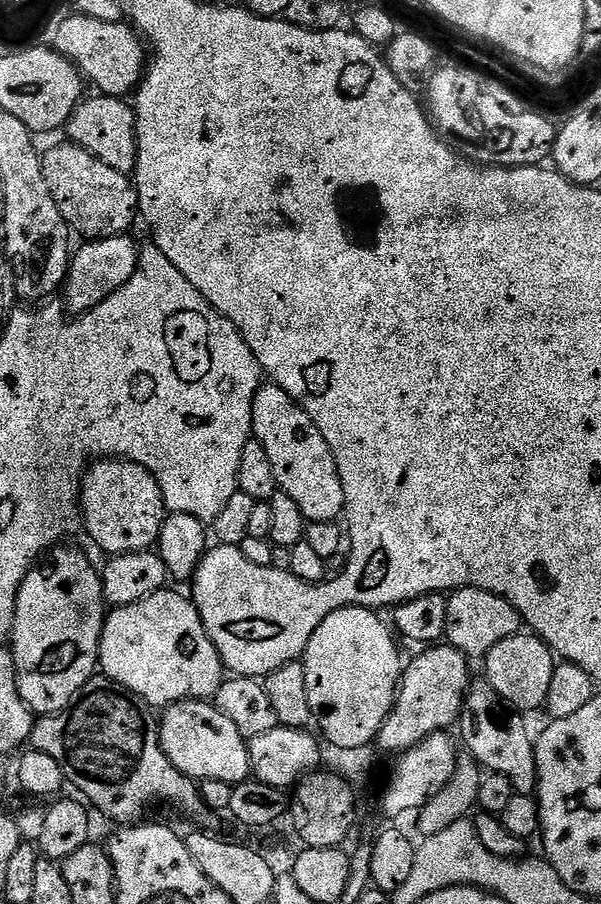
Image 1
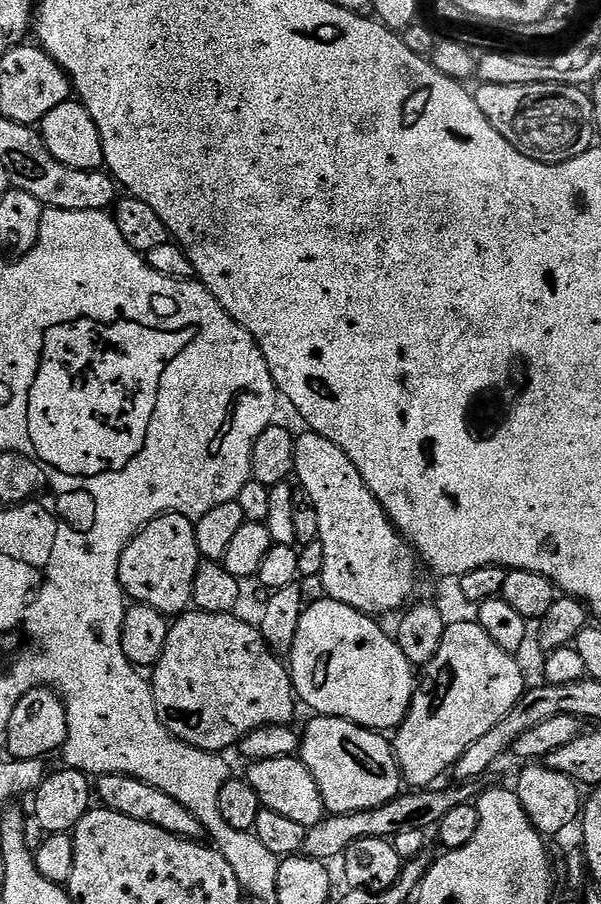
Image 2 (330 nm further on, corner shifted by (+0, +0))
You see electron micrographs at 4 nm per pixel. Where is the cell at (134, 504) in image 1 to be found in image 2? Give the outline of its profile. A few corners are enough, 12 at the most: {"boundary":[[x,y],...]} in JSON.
{"boundary":[[167,512],[126,546],[129,601],[189,611],[202,557],[194,521]]}

